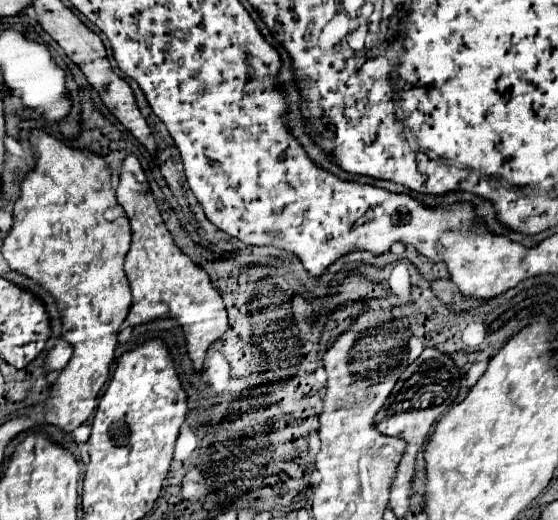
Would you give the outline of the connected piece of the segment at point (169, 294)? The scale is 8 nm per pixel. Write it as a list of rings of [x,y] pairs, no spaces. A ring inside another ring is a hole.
[[[132,153],[126,155],[122,161],[116,199],[126,211],[132,225],[132,247],[124,261],[124,271],[132,289],[132,307],[124,323],[140,325],[172,313],[172,317],[176,317],[184,327],[190,359],[194,363],[194,369],[200,371],[206,357],[206,349],[228,329],[228,315],[222,297],[214,289],[208,273],[200,265],[192,263],[192,259],[176,247],[158,211],[146,173],[140,167],[136,155]]]

